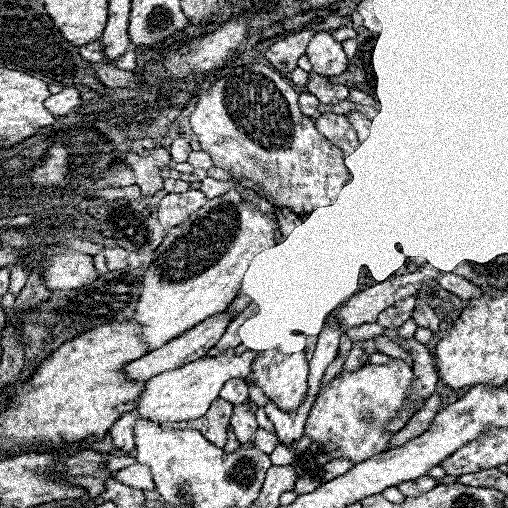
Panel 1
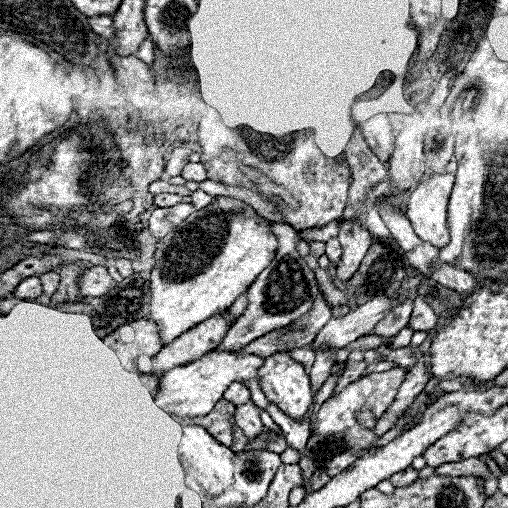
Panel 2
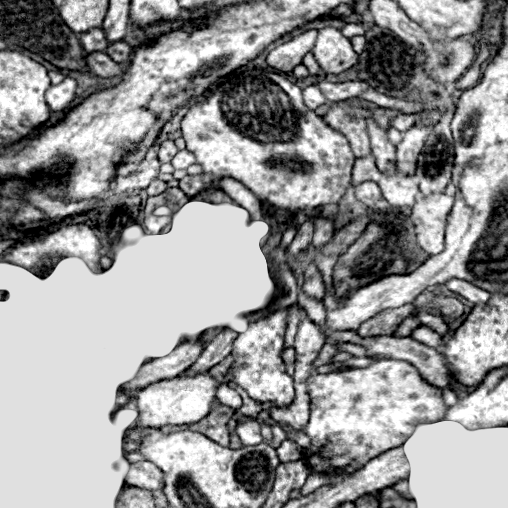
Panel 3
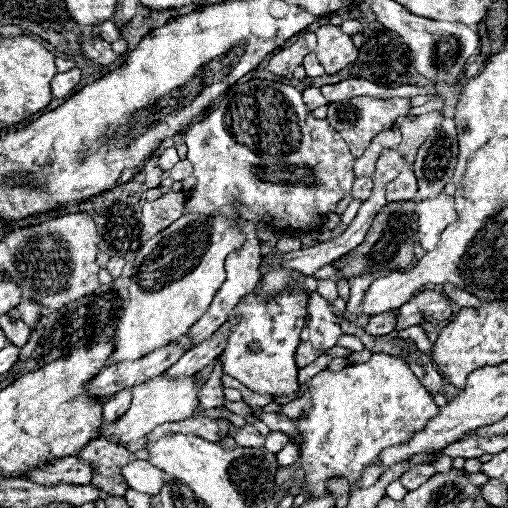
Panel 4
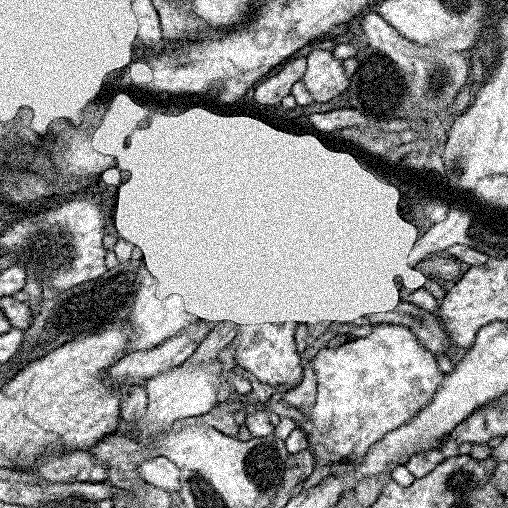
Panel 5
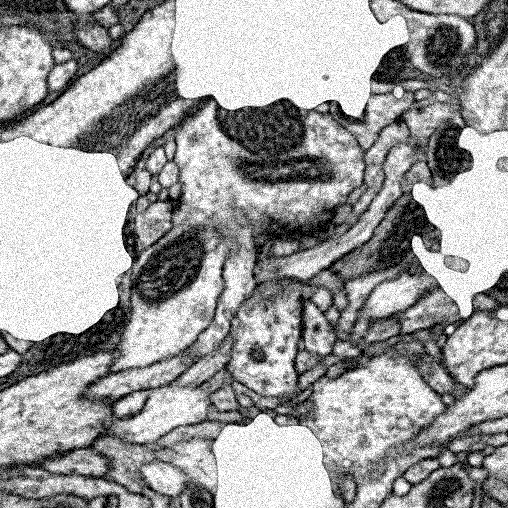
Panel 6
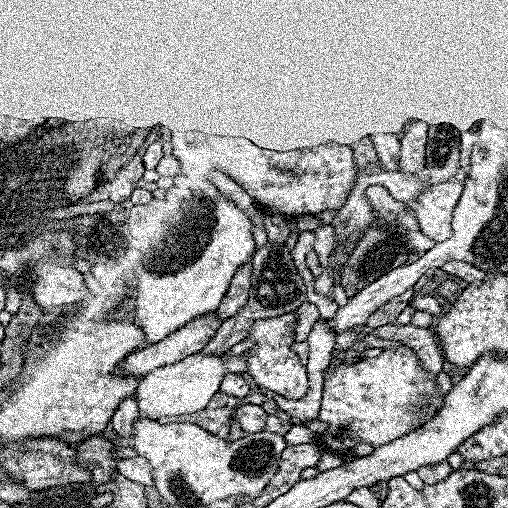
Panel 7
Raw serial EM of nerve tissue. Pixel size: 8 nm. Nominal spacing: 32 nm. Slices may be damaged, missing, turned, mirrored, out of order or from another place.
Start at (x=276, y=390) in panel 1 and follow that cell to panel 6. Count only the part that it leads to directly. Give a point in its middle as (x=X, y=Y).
(x=264, y=339)

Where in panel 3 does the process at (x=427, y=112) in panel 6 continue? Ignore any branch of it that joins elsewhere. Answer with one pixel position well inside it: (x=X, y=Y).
(x=414, y=140)

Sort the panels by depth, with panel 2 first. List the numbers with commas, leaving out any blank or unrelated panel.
2, 1, 7, 3, 5, 4, 6

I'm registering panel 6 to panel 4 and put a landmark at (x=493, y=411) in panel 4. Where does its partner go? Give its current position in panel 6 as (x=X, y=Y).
(x=498, y=408)

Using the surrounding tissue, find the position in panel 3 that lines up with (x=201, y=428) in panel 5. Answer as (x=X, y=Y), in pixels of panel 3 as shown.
(x=190, y=435)

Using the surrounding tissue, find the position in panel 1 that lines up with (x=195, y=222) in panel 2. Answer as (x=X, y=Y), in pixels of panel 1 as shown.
(x=209, y=211)

